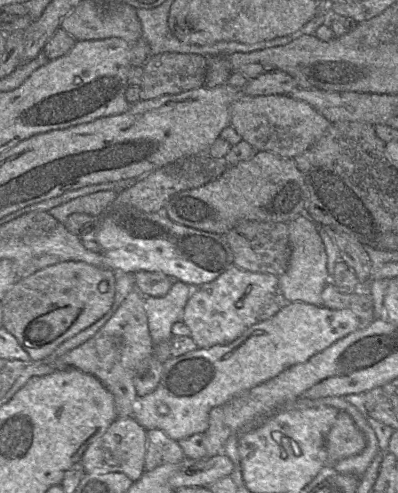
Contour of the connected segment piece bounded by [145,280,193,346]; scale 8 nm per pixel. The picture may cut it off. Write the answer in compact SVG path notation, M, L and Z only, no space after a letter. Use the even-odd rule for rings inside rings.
M174 280L168 293L162 297L146 296L145 311L152 343L170 341L172 326L182 321L184 307L192 287L184 282Z

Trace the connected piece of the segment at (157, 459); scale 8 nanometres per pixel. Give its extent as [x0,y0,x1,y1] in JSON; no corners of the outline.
[145,429,185,471]

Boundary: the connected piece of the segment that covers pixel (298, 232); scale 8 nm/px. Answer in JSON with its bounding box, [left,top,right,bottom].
[278,214,328,306]

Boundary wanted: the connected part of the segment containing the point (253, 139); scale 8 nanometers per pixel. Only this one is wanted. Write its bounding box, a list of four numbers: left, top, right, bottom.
[230,95,331,158]

